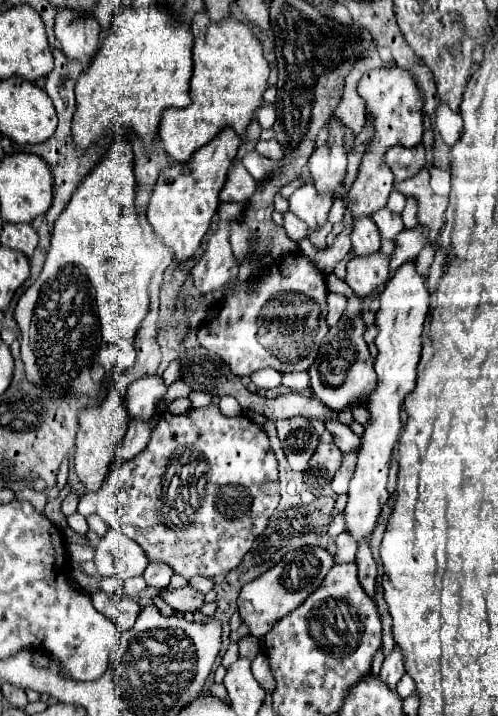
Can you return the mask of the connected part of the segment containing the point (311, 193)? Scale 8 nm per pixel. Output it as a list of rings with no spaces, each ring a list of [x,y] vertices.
[[[306,176],[306,182],[294,190],[294,194],[288,198],[290,210],[308,224],[310,230],[326,222],[326,214],[332,206],[330,194],[318,194],[312,178]]]

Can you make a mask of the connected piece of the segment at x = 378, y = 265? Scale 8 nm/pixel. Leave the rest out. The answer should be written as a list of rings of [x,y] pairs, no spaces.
[[[374,252],[368,256],[352,256],[346,264],[346,282],[362,298],[370,296],[388,280],[388,256]]]

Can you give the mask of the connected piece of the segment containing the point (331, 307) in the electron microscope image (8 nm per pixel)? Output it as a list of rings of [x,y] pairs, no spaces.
[[[328,292],[328,316],[326,316],[326,322],[330,326],[334,326],[336,322],[340,322],[344,308],[346,308],[346,298],[342,294]]]

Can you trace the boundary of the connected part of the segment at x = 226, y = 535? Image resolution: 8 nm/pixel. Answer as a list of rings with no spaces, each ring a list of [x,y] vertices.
[[[212,402],[204,408],[190,408],[184,414],[164,412],[148,446],[136,458],[112,470],[106,476],[106,488],[116,496],[122,532],[136,540],[150,560],[170,564],[176,574],[190,580],[192,576],[212,578],[226,574],[242,562],[256,536],[266,530],[280,500],[278,494],[264,494],[260,484],[276,478],[276,456],[262,426],[248,416],[228,418],[220,412],[220,406]]]

